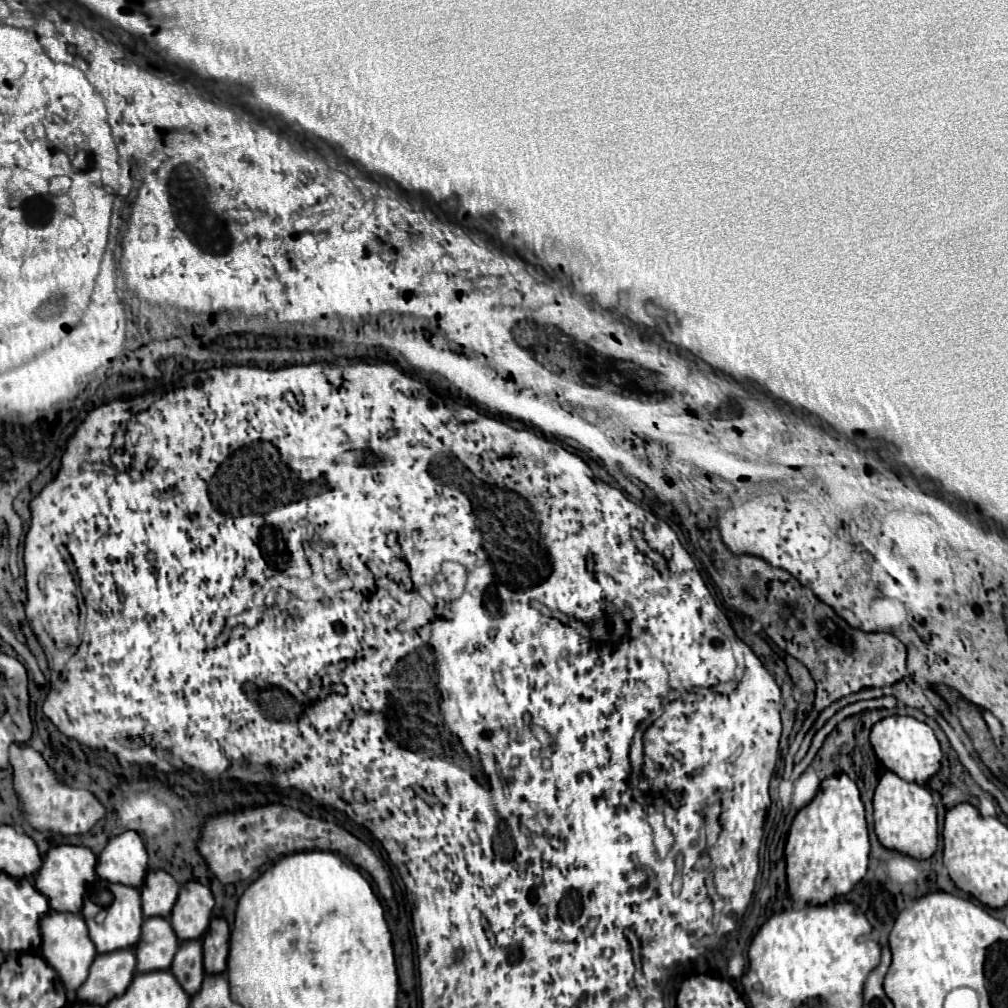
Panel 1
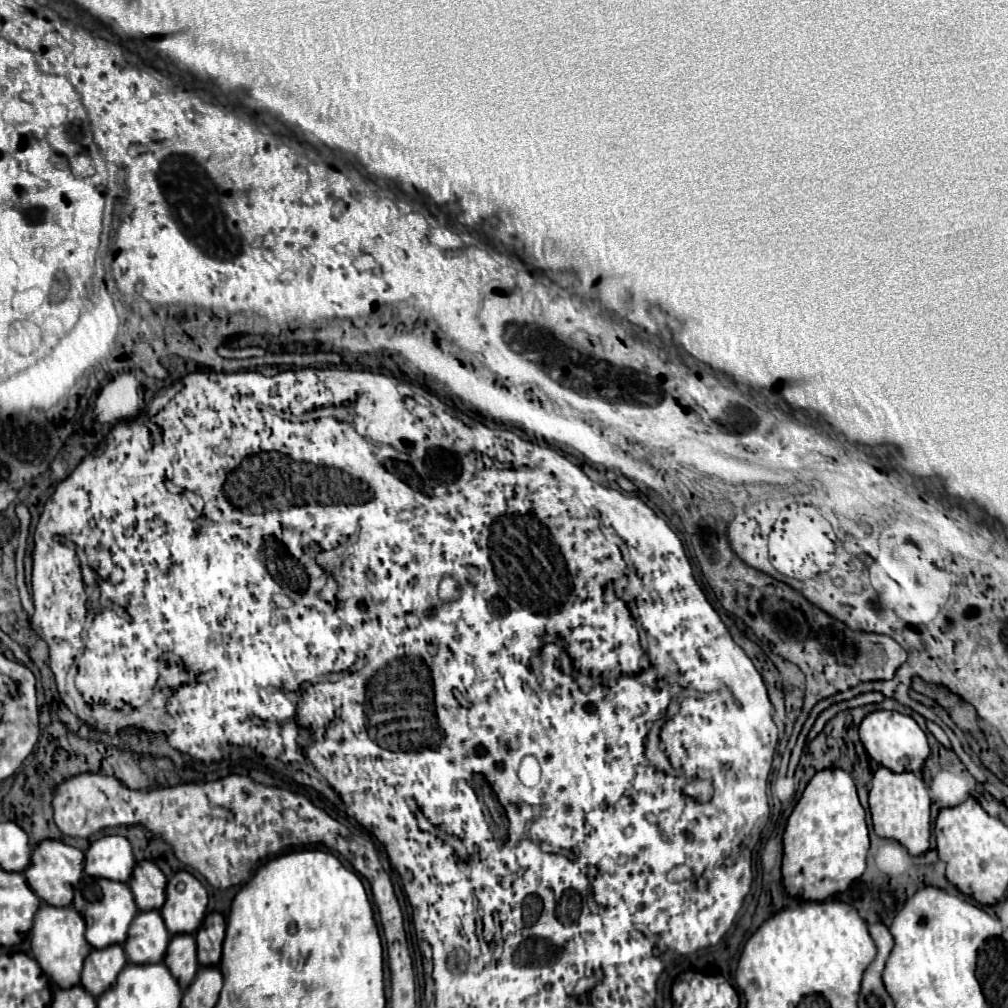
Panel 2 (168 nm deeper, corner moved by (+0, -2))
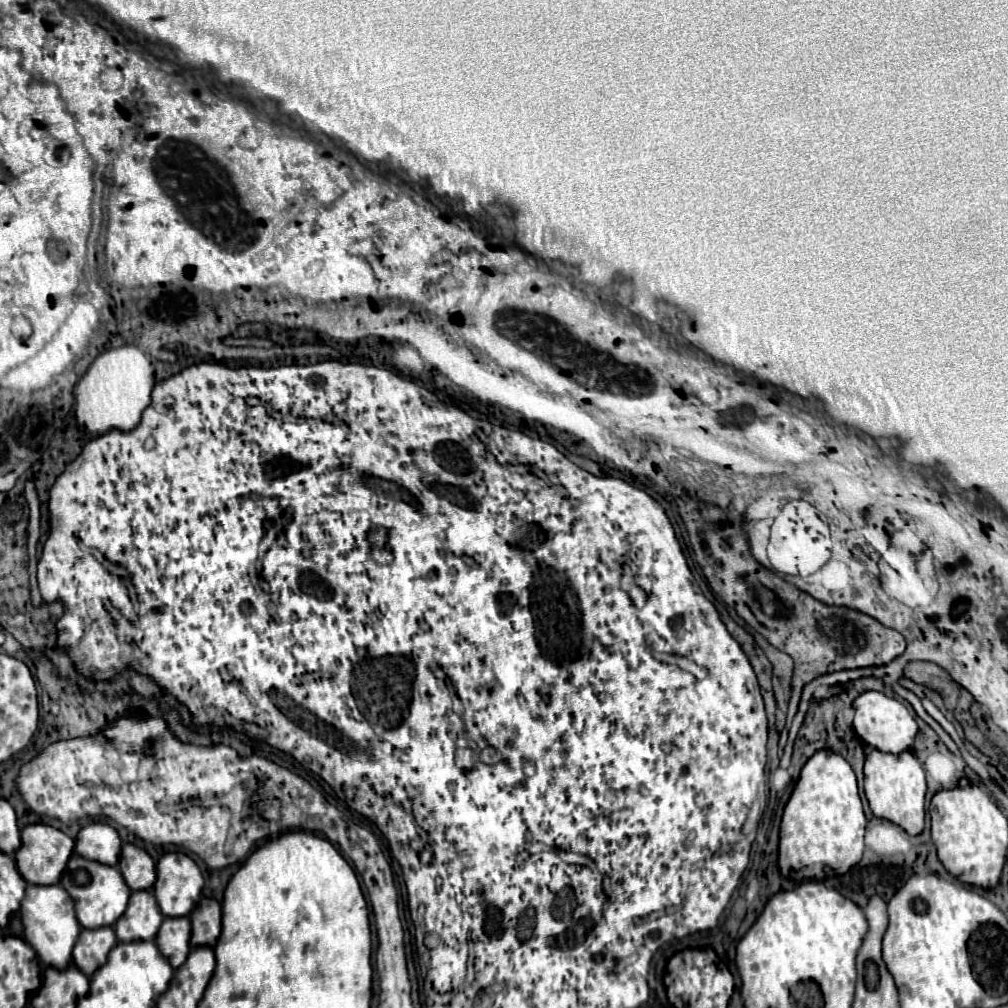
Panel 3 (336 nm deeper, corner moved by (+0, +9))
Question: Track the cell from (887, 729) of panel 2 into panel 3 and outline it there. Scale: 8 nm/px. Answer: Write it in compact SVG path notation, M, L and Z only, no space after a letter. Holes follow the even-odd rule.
M869 690L869 692L859 694L853 700L853 708L855 708L853 728L855 728L857 736L863 738L869 746L873 746L881 752L893 752L893 754L899 754L913 746L913 740L917 736L917 724L915 724L913 716L909 714L909 710L895 698L887 698L883 692Z

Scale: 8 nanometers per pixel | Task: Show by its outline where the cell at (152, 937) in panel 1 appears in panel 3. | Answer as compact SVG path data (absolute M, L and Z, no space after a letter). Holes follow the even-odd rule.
M137 890L129 896L125 914L115 922L117 940L155 940L163 914L157 906L153 890Z

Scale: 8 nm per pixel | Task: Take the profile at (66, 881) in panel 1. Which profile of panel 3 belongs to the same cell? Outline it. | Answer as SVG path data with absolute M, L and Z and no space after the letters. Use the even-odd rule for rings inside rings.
M29 824L21 830L21 848L15 852L15 864L21 876L31 884L57 884L75 842L61 830L47 824Z

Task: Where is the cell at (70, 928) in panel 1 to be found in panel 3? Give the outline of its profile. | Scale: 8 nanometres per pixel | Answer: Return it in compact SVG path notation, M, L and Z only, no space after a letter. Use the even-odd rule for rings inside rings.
M27 884L19 912L21 912L21 920L23 920L25 940L33 946L33 950L37 952L41 962L47 966L53 966L57 970L63 970L71 962L71 952L73 952L75 940L81 932L81 924L75 916L73 900L65 892L65 888L61 888L59 884L51 884L51 886Z

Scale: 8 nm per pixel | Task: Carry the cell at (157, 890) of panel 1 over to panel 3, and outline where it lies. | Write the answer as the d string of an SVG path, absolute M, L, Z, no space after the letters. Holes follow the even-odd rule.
M133 844L121 846L119 870L131 890L149 890L155 882L155 862L151 856Z

